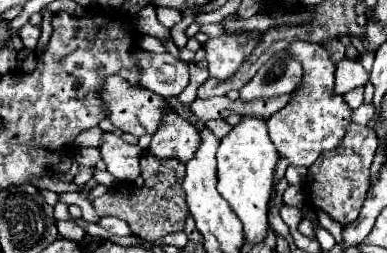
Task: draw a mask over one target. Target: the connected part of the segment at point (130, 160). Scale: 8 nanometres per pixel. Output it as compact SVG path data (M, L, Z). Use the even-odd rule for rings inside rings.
M104 133L100 147L102 159L108 165L108 171L120 181L136 181L140 177L140 155L138 145L124 143L114 133Z

